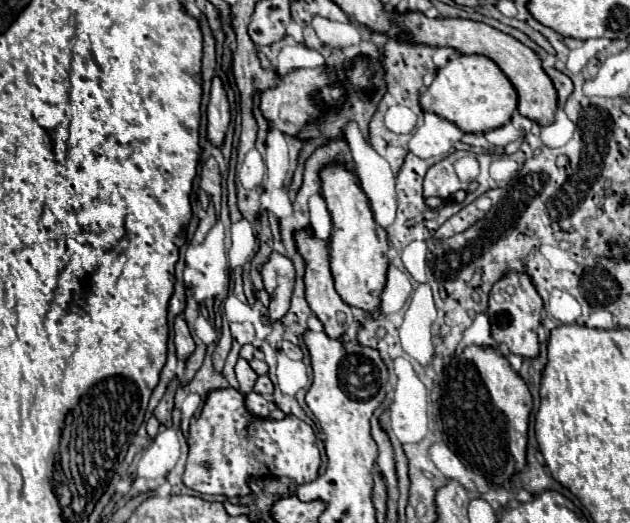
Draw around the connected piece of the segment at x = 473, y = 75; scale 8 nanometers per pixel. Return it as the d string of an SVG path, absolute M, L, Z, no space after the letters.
M459 55L437 71L431 87L421 93L421 107L455 123L463 133L487 133L511 121L517 109L517 93L489 57Z

